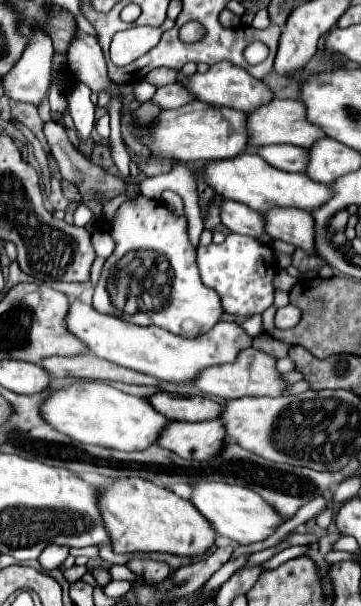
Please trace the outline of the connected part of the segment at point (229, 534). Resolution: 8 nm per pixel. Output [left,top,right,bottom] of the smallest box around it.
[188,481,282,547]

